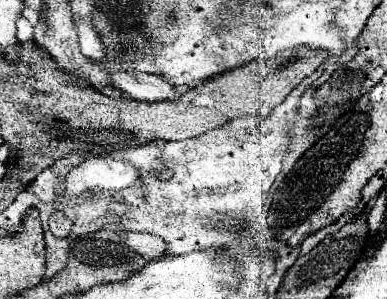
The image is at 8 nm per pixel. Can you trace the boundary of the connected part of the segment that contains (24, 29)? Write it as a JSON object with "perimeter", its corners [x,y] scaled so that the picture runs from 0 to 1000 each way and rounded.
{"perimeter":[[[52,57],[52,64],[47,64],[47,110],[41,110],[41,124],[47,124],[52,144],[88,137],[88,130],[83,130],[83,84],[72,77],[67,57]]]}

